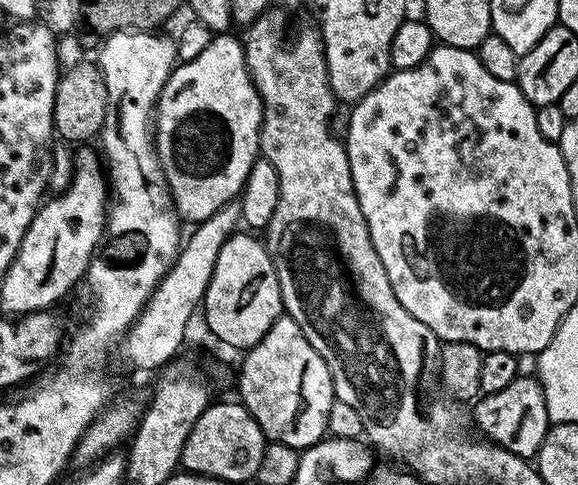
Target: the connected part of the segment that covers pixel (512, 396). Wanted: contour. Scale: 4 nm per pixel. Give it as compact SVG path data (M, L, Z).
M521 373L516 376L506 389L499 393L490 393L475 400L472 415L476 418L476 427L481 436L489 443L497 443L510 453L518 453L518 457L531 460L540 452L542 441L549 429L546 413L546 397L542 393L539 379L531 374Z

